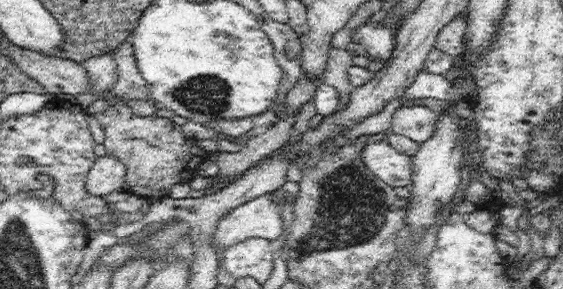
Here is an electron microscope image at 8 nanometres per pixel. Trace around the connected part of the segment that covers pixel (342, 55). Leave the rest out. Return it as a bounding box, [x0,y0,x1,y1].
[323,47,355,107]

